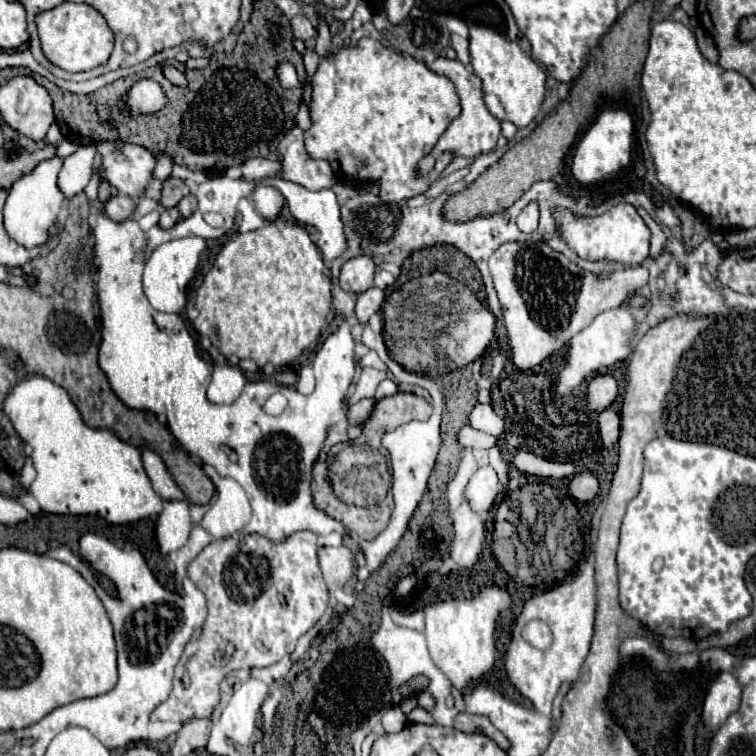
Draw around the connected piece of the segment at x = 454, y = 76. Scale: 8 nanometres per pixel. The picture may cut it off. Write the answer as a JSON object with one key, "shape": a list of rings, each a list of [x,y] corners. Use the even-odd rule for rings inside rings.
{"shape":[[[436,58],[434,62],[428,64],[428,68],[436,74],[444,74],[446,78],[450,78],[454,82],[460,104],[462,104],[460,116],[452,120],[450,128],[444,132],[444,136],[436,144],[436,152],[452,152],[454,156],[472,158],[472,156],[480,156],[484,152],[494,150],[498,136],[500,136],[500,128],[498,128],[498,120],[488,112],[488,108],[482,100],[482,80],[476,74],[472,74],[462,62],[450,60],[450,58]]]}

